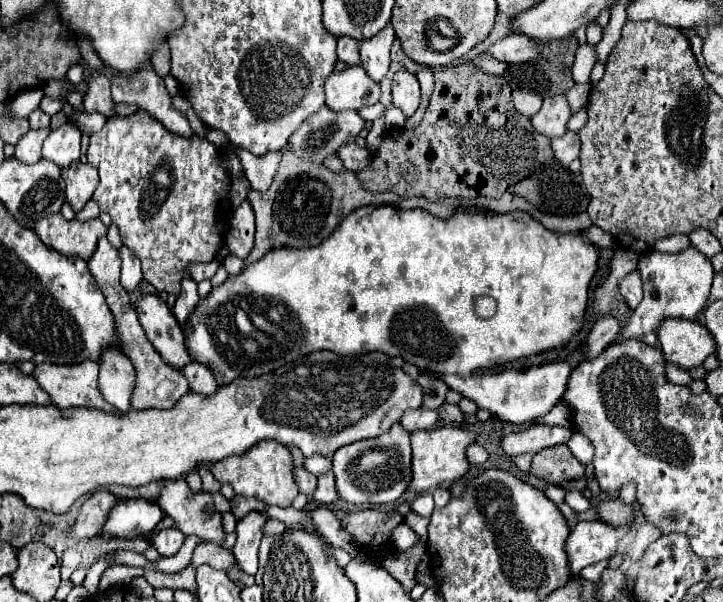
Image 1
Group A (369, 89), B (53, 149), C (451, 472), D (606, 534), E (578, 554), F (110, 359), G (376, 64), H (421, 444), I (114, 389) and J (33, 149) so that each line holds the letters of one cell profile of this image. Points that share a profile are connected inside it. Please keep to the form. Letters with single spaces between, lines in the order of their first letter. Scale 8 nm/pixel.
A
B
C H
D E
F I
G
J

